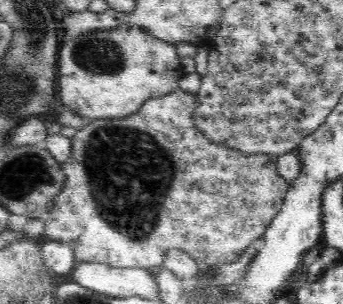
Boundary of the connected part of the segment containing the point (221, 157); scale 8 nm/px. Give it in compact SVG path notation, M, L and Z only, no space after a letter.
M174 91L169 95L160 98L150 99L144 110L120 118L93 119L88 127L78 129L75 136L71 138L71 156L66 162L61 163L62 171L65 175L64 187L54 199L52 209L44 214L44 234L50 240L68 244L74 250L75 259L80 263L105 263L110 267L140 267L150 272L156 267L164 266L166 251L170 249L181 249L192 259L203 266L221 265L223 263L234 263L240 259L248 245L252 241L262 237L267 231L267 227L278 212L281 211L282 203L289 189L286 180L276 171L276 163L267 155L254 154L246 155L238 150L224 147L206 138L200 133L196 122L194 122L194 107L198 105L198 99L194 94L184 91Z

